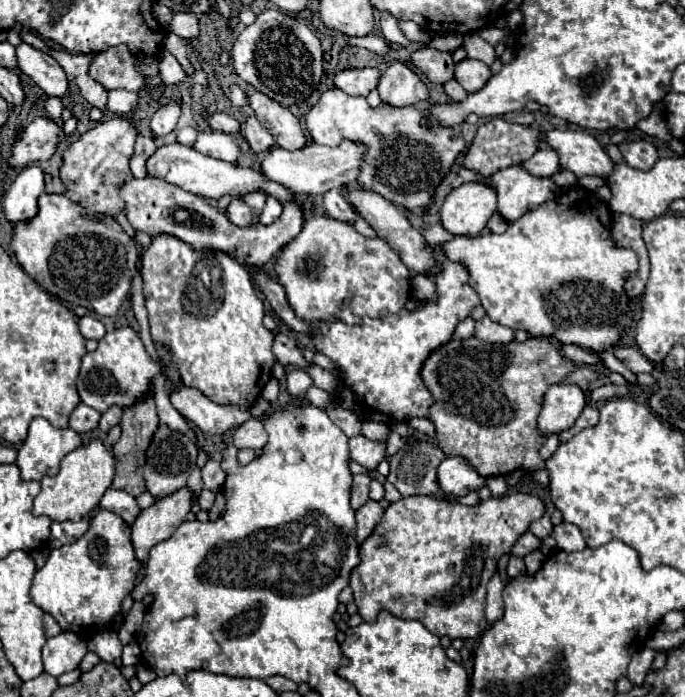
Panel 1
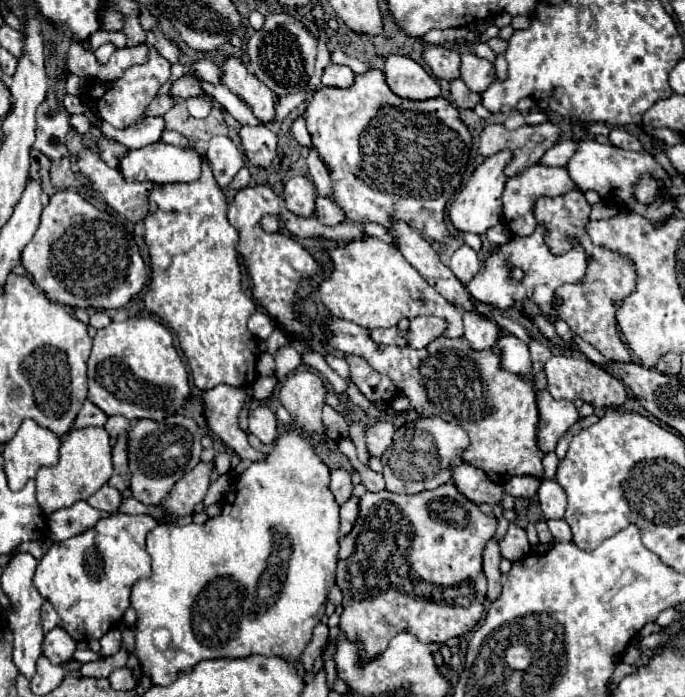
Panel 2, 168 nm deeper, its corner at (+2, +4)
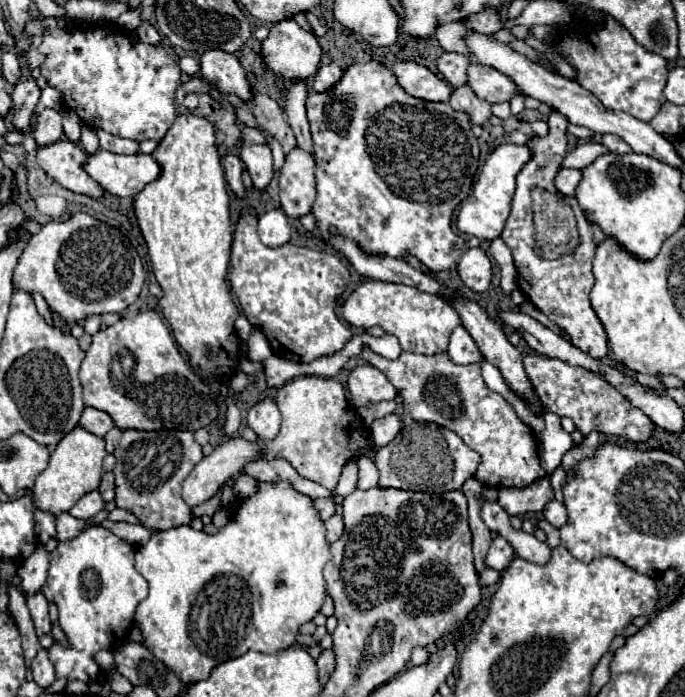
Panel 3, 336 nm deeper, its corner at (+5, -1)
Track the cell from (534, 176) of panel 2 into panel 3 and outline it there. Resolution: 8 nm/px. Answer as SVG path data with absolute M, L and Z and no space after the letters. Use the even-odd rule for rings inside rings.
M560 168L556 178L554 178L554 186L560 194L564 196L574 196L574 188L580 182L580 170L568 170L568 168Z

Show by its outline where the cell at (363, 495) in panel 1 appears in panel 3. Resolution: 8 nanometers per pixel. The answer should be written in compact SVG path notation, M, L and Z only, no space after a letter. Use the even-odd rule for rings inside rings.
M330 496L330 498L316 498L316 500L314 500L314 504L316 504L316 510L324 516L324 520L328 520L328 518L336 512L334 496Z

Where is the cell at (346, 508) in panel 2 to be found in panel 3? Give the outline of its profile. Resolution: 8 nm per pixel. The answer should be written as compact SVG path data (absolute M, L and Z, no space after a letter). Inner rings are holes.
M334 514L332 518L326 520L326 530L328 530L328 542L336 542L342 532L344 532L344 522L342 522L342 516L340 514Z

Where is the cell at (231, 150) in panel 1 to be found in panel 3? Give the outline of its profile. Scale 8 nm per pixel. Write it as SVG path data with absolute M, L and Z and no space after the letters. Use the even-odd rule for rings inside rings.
M224 154L224 156L220 158L220 162L222 162L222 168L224 168L224 178L226 178L228 186L230 186L238 196L244 196L246 190L244 190L244 184L242 184L242 180L240 180L242 170L244 170L242 160L240 160L236 154Z

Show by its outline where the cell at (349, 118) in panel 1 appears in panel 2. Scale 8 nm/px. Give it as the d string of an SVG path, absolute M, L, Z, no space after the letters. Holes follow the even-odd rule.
M369 69L363 75L355 75L355 83L347 89L321 87L315 91L307 105L305 119L311 141L317 147L323 163L327 163L333 201L343 209L349 221L361 225L371 221L391 229L393 221L399 219L419 231L425 239L443 243L449 237L449 229L445 225L445 205L463 181L469 163L469 151L473 145L473 137L465 123L459 119L459 111L451 101L443 97L425 101L399 99L387 87L383 71ZM389 105L393 105L393 133L367 133L369 125L381 125L377 119L381 115L381 109Z

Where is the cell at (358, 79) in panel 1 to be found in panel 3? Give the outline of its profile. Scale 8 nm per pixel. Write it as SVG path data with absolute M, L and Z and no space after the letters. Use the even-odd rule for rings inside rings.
M332 62L330 64L324 64L324 66L320 66L320 70L314 76L314 90L316 92L330 90L332 86L336 86L340 82L342 76L344 76L344 70L340 66L336 66Z

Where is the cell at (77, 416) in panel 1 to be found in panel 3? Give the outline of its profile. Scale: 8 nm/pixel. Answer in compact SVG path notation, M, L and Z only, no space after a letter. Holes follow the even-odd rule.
M86 408L82 412L82 418L80 418L80 426L96 436L104 436L110 428L114 428L114 422L112 418L102 412L102 410L96 410L96 408Z

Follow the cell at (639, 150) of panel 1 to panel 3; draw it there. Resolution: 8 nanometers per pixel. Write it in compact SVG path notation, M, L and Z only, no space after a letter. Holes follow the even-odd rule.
M604 134L602 136L602 144L610 150L610 152L616 152L616 154L628 154L632 152L632 148L616 134Z

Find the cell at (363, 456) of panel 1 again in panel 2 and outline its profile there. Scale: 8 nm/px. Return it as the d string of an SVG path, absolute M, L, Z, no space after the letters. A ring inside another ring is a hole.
M379 419L377 423L373 423L373 425L367 429L367 449L369 449L369 455L381 457L383 451L391 445L393 433L395 433L393 421Z

